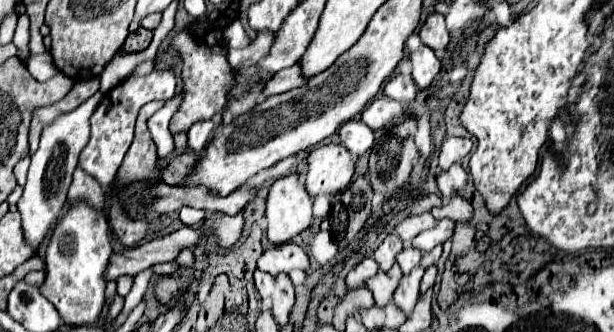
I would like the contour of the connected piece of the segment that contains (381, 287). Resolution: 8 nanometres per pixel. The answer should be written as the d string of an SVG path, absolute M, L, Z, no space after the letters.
M394 265L390 271L378 271L374 277L366 281L366 287L374 293L374 301L378 307L384 307L394 297L394 287L398 285L398 279L402 277L402 271L398 265Z

